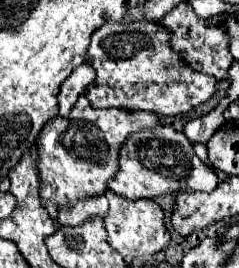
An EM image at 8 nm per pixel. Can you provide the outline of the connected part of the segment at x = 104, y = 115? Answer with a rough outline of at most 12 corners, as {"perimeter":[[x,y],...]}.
{"perimeter":[[92,109],[38,135],[40,197],[64,205],[102,195],[120,147],[162,127],[156,113]]}

